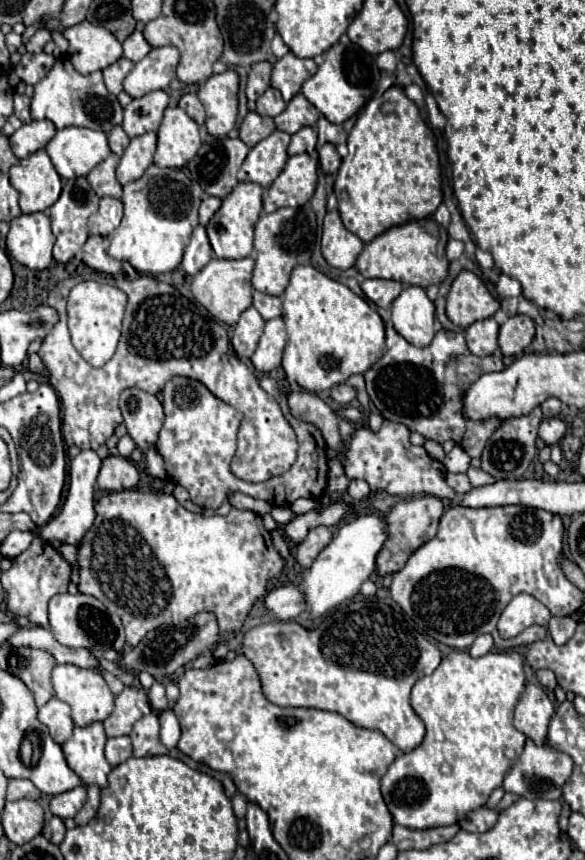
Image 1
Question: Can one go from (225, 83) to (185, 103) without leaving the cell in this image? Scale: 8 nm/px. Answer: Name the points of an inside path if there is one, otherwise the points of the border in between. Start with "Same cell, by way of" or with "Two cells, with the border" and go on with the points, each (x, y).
Two cells, with the border (196, 91), (199, 101), (201, 101), (206, 111), (206, 123), (204, 124), (203, 128)

